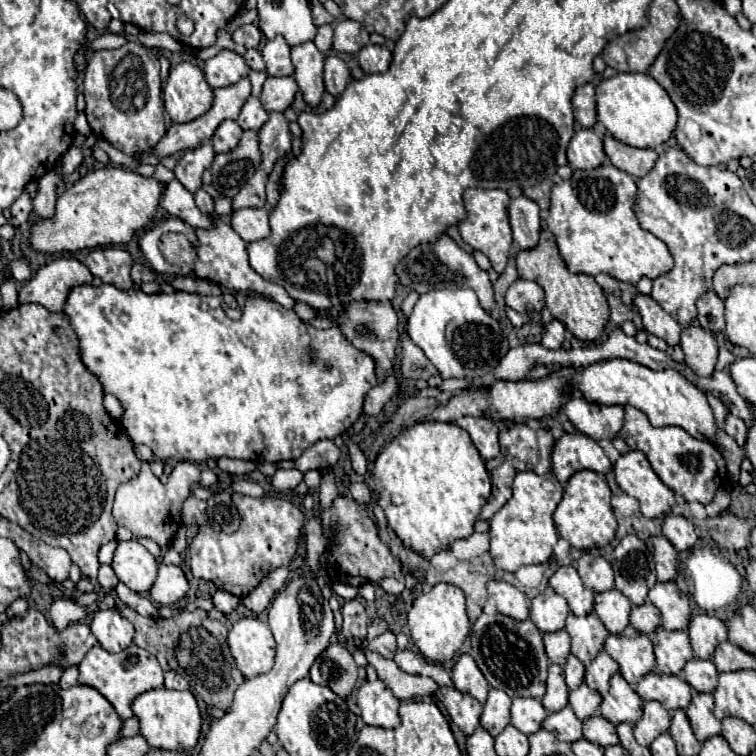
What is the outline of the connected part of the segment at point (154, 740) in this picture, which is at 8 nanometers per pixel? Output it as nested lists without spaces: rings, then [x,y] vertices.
[[[158,688],[158,690],[144,692],[132,702],[132,712],[140,720],[140,736],[144,736],[152,748],[186,752],[194,748],[200,738],[202,718],[200,718],[196,698],[192,696],[190,690],[176,692],[176,690]]]

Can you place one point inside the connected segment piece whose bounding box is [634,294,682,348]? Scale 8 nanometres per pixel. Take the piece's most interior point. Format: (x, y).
(656, 321)

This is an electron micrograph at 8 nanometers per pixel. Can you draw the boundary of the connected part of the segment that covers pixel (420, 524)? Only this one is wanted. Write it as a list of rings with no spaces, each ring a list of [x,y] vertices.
[[[418,422],[416,426],[404,428],[394,436],[374,462],[374,492],[386,514],[388,526],[396,536],[420,552],[424,558],[430,558],[440,548],[446,548],[458,538],[468,538],[474,532],[474,522],[478,520],[480,508],[486,504],[491,494],[491,479],[484,460],[472,444],[470,434],[458,424],[446,422]]]

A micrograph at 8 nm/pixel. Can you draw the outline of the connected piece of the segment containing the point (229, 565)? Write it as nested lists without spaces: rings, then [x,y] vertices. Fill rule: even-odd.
[[[232,494],[232,500],[240,510],[240,528],[226,534],[216,532],[210,526],[200,526],[194,542],[188,546],[188,554],[190,568],[196,578],[214,582],[220,590],[244,598],[270,570],[292,562],[298,550],[298,534],[304,526],[304,514],[300,506],[282,498],[250,498],[244,494]]]

